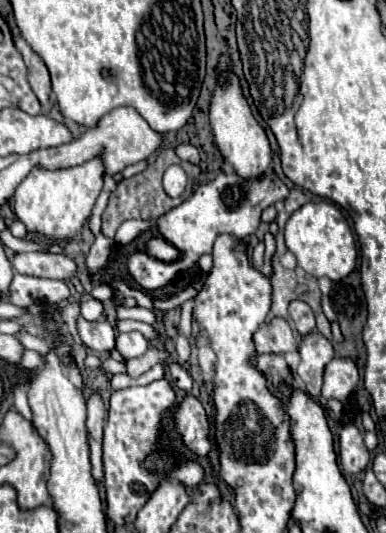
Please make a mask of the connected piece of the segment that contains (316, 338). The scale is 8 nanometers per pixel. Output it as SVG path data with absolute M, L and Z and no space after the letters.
M311 332L303 336L303 342L299 346L299 356L301 362L297 374L305 382L305 388L311 394L311 398L319 398L323 384L323 368L333 358L333 346L323 334Z

